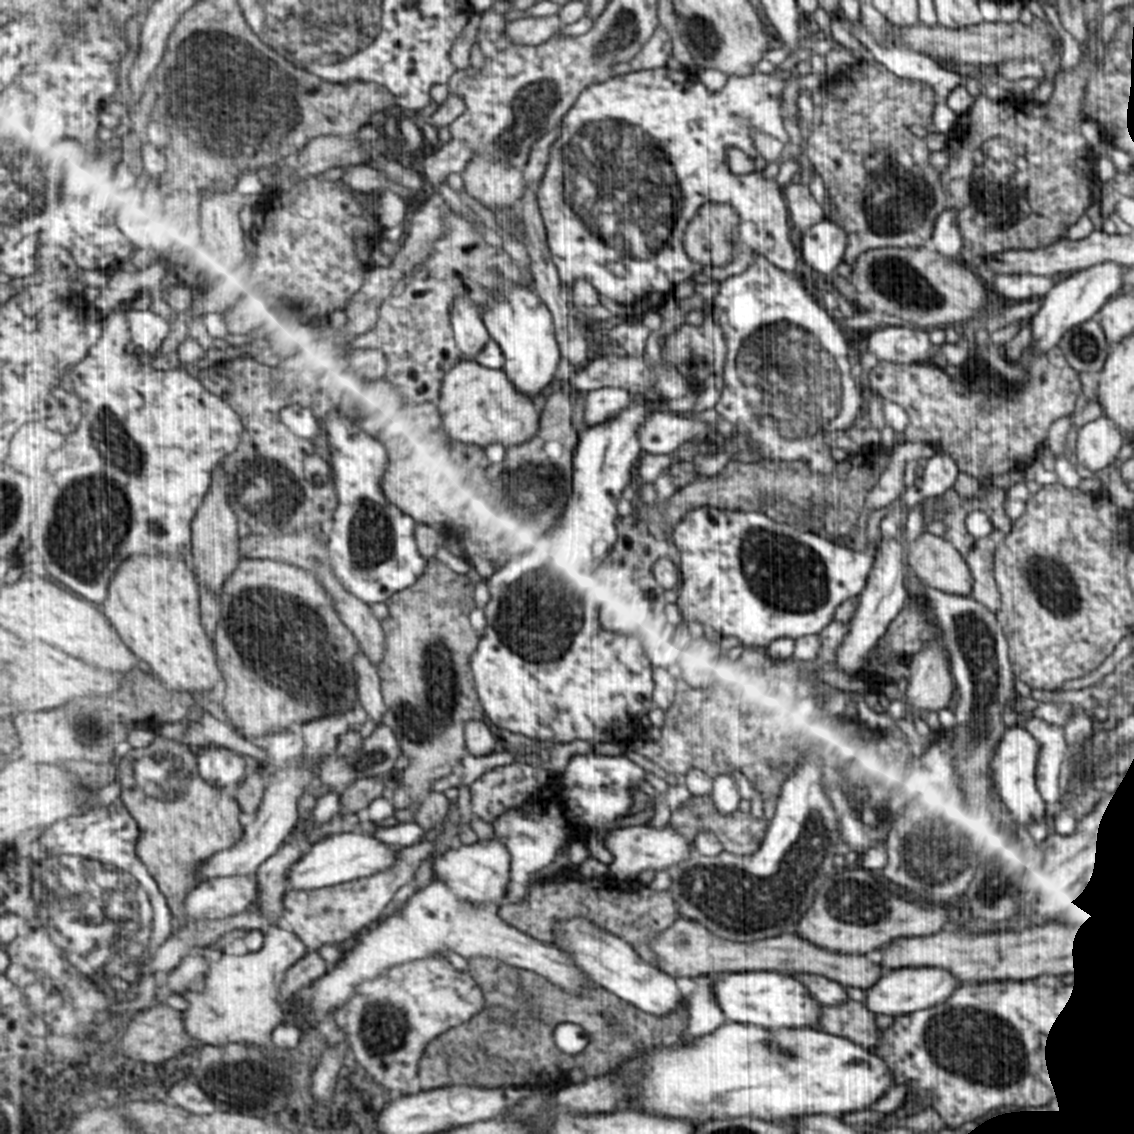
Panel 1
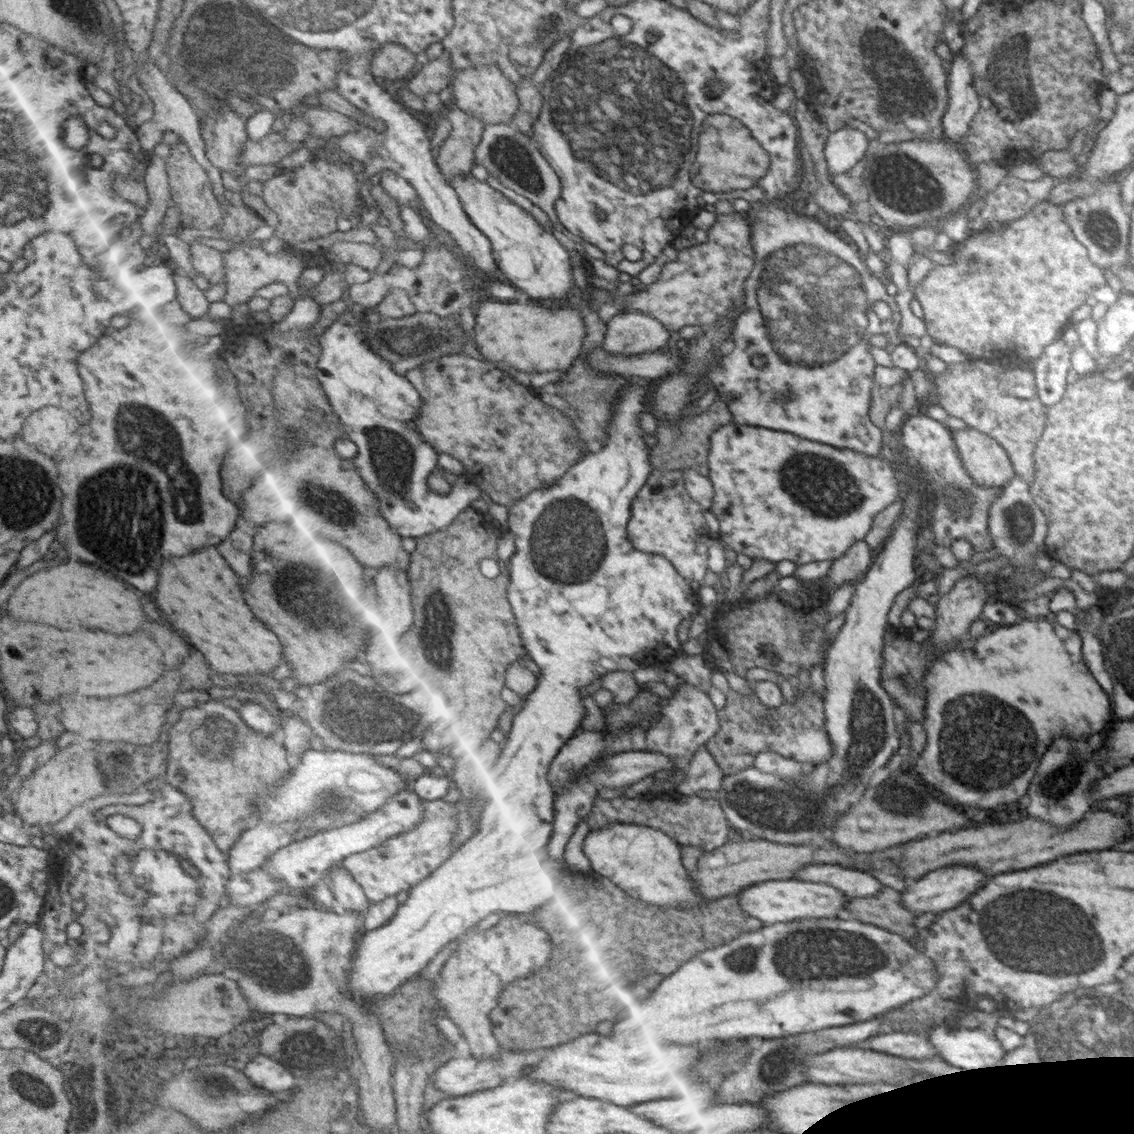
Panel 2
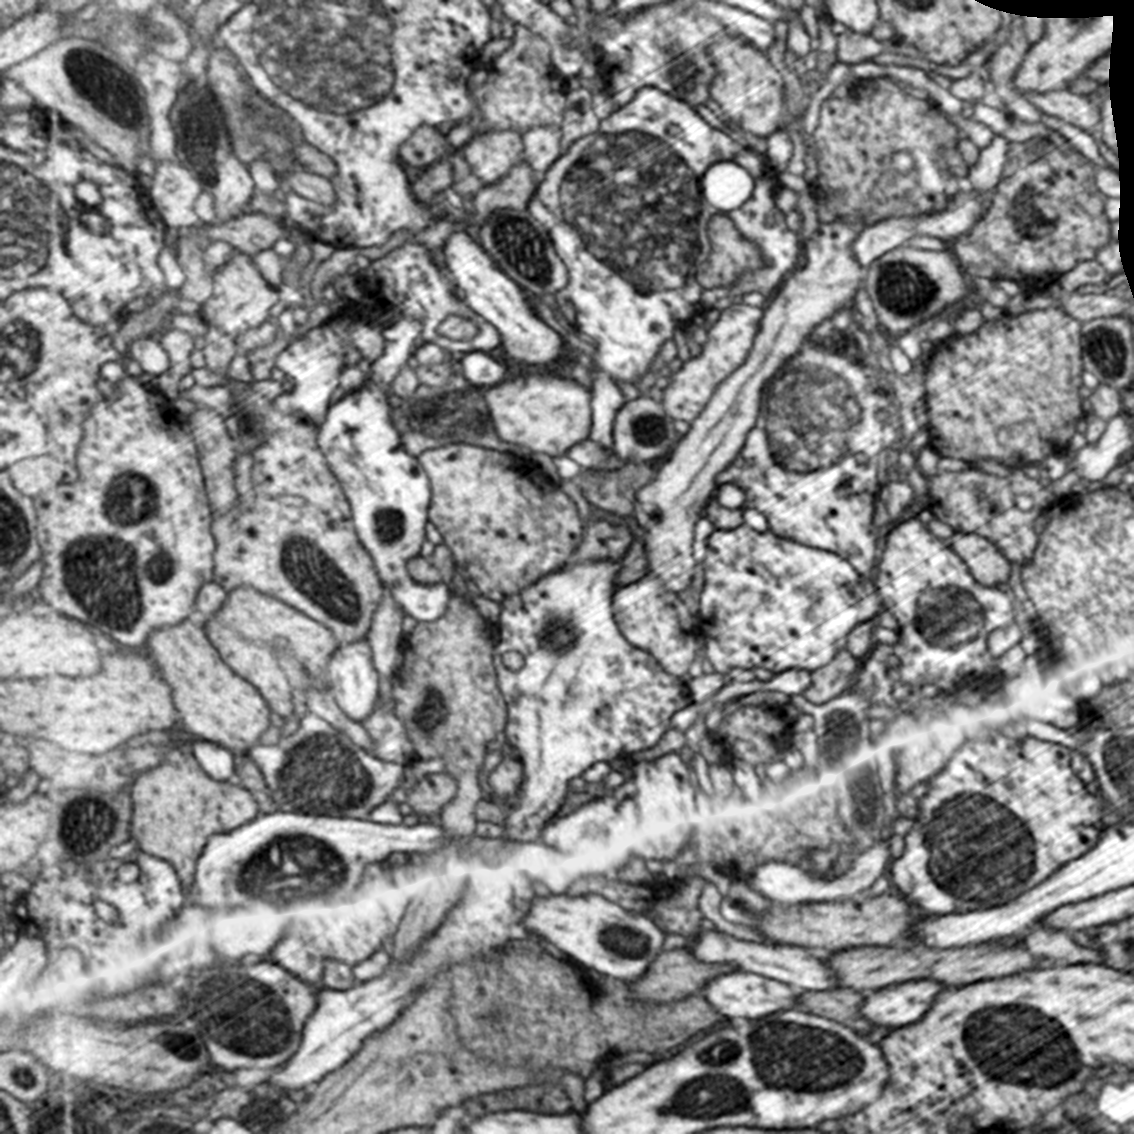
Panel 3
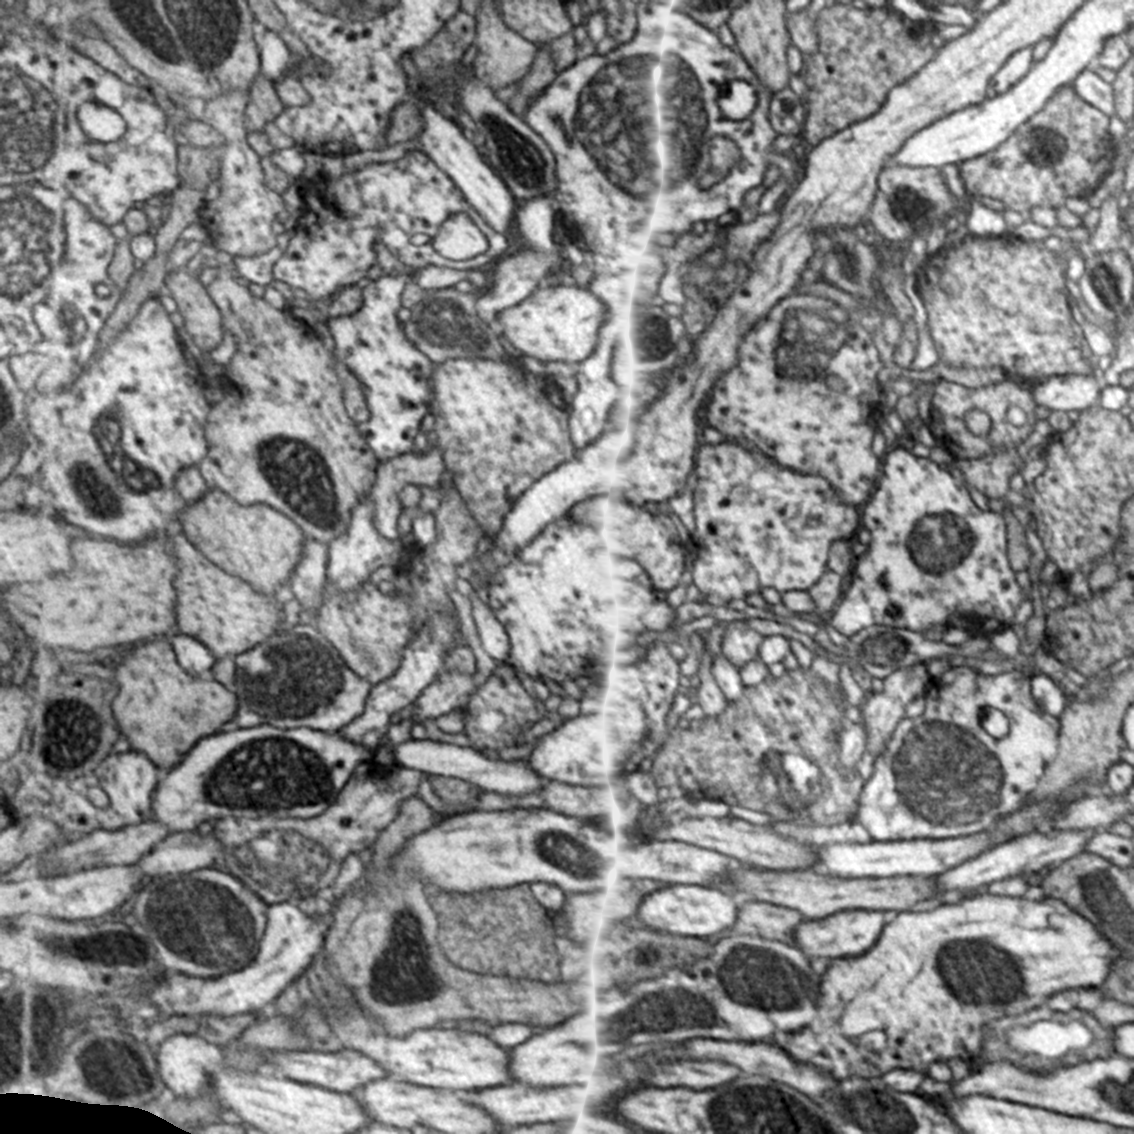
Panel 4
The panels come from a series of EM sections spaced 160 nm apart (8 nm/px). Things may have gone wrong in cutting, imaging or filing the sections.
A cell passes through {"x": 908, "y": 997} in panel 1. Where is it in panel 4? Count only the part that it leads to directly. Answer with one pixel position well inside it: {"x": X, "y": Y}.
{"x": 852, "y": 932}

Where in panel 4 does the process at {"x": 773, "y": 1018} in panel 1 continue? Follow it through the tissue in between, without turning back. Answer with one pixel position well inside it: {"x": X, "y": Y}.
{"x": 680, "y": 910}

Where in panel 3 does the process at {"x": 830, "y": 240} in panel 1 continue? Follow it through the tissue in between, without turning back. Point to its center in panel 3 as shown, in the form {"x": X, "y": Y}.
{"x": 965, "y": 210}

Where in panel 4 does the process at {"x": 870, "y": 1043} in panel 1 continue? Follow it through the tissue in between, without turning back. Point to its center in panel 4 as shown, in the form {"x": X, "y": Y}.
{"x": 762, "y": 920}

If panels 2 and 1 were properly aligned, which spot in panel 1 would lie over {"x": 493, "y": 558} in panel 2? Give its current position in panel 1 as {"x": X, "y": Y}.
{"x": 462, "y": 624}

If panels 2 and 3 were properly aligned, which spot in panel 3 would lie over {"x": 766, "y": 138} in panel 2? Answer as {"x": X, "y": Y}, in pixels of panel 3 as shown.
{"x": 777, "y": 240}

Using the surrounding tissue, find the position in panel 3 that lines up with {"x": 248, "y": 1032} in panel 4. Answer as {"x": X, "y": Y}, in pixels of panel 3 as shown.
{"x": 289, "y": 1119}

